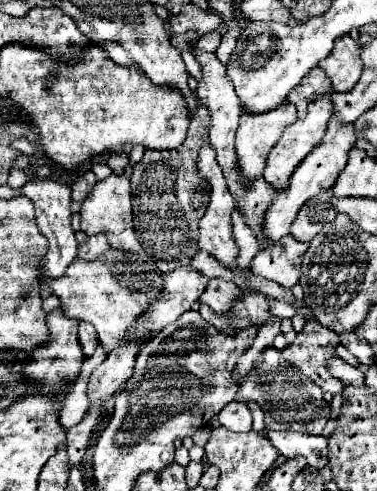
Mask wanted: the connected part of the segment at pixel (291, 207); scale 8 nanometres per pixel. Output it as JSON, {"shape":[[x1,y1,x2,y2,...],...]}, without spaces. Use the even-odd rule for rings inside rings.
{"shape":[[333,115,327,123,327,133,321,141,321,145,317,149,313,149,295,169,295,173,289,179,289,185,281,191,277,191,275,201,269,205,269,209,265,211,265,221,263,221,263,239,265,239,265,249,273,247,279,243,281,237,289,235,289,227,297,215,297,211,301,209,301,205,319,195,321,191,327,191,333,187,333,183,337,181,339,173,345,169,347,163,347,155,351,151,351,147,355,145,357,135,355,135,355,127,353,125,345,125,337,119,337,115]]}

